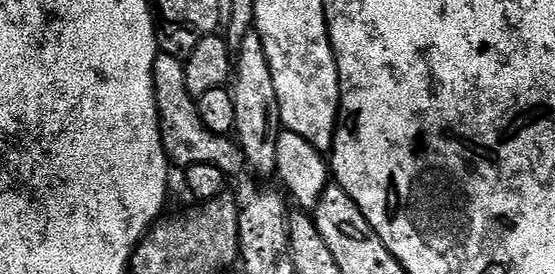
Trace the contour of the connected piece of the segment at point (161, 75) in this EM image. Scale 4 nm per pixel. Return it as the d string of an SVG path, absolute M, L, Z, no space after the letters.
M157 52L154 59L154 91L156 92L156 110L160 116L160 138L162 147L169 162L173 166L187 167L198 163L217 165L229 178L245 172L246 166L240 146L231 136L214 135L202 123L202 115L198 115L196 98L190 95L186 87L186 71L184 61L169 53Z

